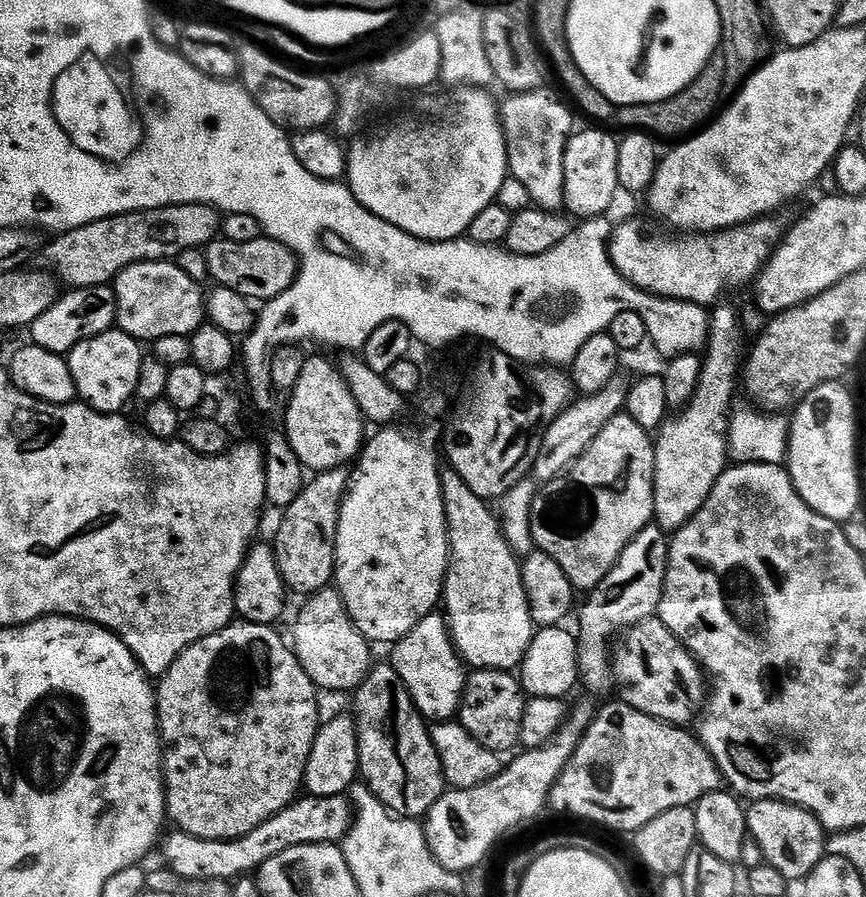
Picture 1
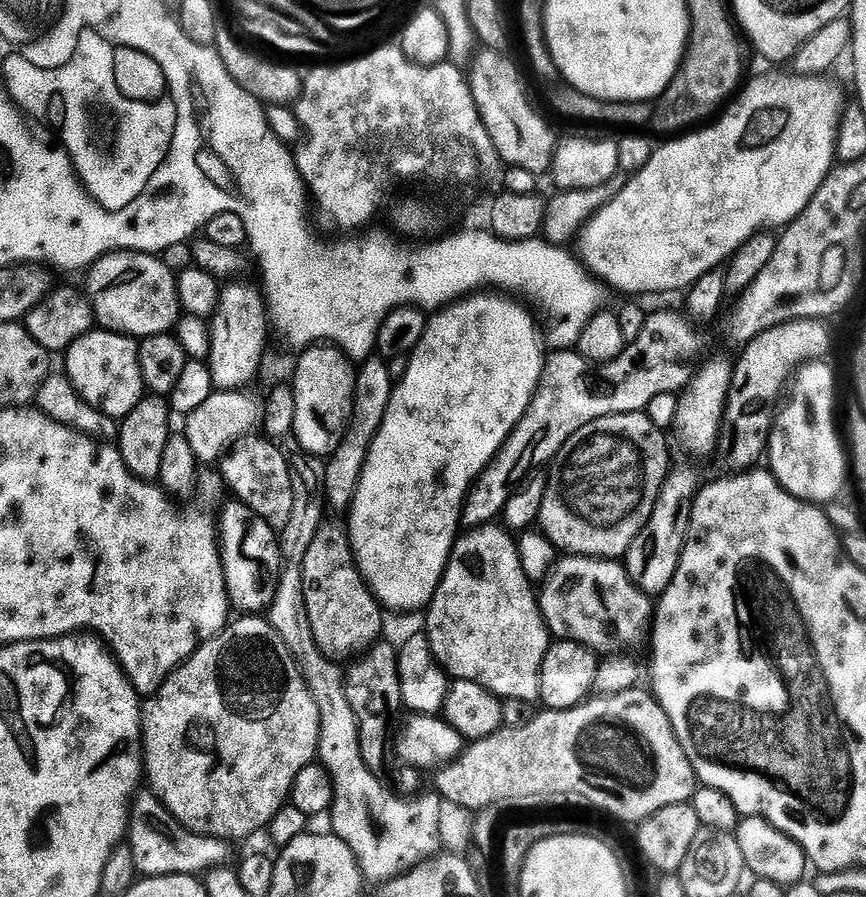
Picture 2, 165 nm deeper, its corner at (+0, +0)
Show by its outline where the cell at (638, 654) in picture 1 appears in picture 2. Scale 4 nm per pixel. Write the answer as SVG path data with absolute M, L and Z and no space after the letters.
M565 555L557 559L556 566L538 592L540 612L556 640L573 640L591 648L597 654L620 654L623 648L636 648L645 643L654 620L654 604L649 596L628 576L628 569L619 559L602 560L595 556Z

